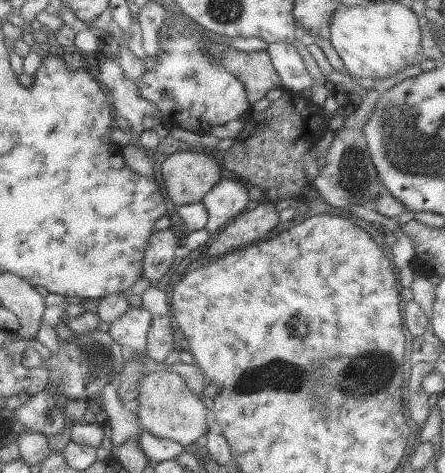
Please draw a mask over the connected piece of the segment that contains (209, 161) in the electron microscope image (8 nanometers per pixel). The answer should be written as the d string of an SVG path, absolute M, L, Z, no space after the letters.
M178 151L171 154L164 163L162 163L162 176L164 177L164 189L166 195L172 203L176 205L189 205L201 202L203 196L217 185L222 176L221 167L218 167L217 161L210 157L208 153L191 153L189 151Z

